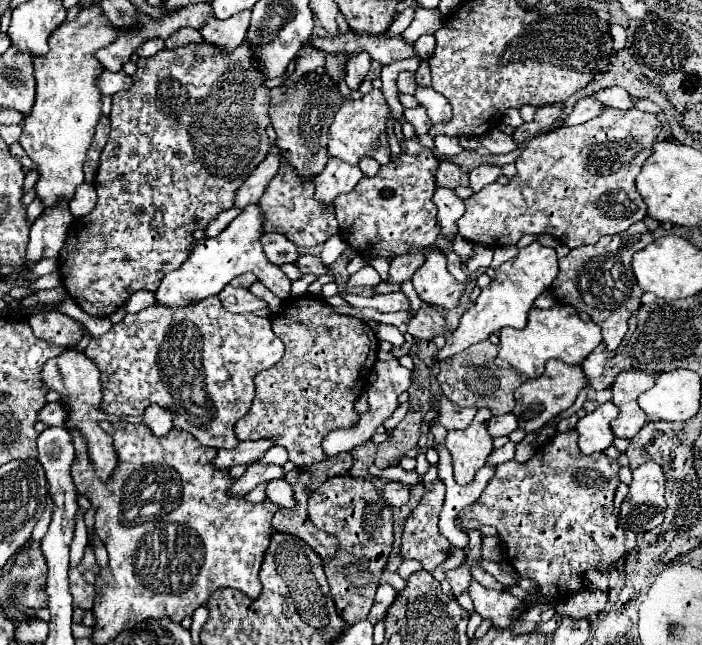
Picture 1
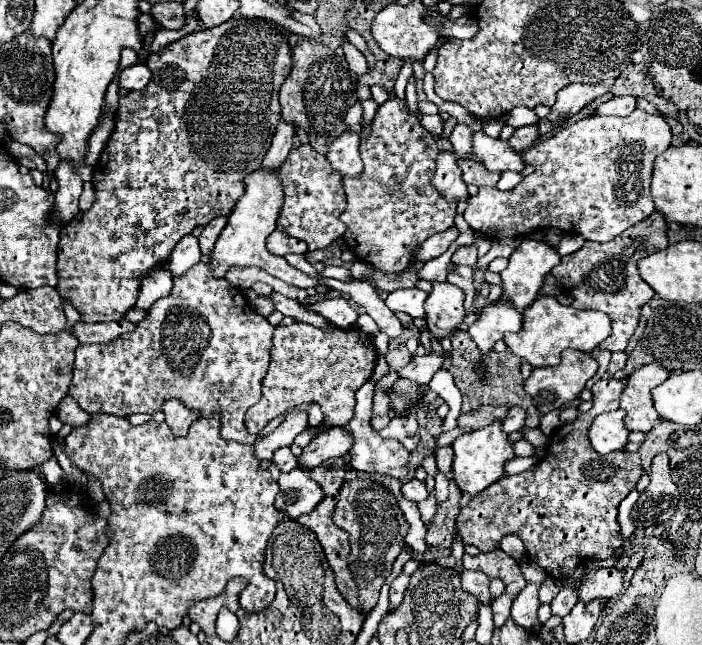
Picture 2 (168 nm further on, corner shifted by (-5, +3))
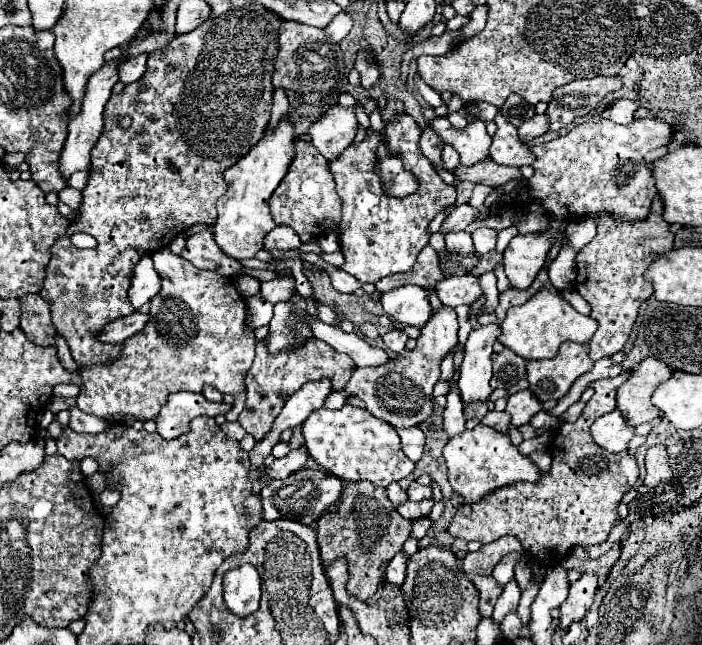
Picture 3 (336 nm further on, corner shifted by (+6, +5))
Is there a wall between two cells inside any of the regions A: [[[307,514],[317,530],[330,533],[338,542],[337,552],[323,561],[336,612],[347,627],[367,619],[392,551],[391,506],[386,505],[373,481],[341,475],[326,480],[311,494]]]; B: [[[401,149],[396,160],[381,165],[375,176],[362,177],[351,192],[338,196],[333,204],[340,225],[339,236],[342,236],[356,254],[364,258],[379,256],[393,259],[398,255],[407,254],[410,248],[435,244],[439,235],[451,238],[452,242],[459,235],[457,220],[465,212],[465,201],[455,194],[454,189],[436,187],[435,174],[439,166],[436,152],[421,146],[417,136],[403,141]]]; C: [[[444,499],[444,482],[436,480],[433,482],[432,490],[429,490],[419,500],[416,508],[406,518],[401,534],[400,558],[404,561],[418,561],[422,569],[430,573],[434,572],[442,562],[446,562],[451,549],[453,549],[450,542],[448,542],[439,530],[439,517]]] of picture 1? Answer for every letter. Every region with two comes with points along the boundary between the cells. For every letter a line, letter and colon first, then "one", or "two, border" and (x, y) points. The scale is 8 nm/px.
A: one
B: two, border (436, 187), (433, 191), (432, 200), (441, 234)
C: one

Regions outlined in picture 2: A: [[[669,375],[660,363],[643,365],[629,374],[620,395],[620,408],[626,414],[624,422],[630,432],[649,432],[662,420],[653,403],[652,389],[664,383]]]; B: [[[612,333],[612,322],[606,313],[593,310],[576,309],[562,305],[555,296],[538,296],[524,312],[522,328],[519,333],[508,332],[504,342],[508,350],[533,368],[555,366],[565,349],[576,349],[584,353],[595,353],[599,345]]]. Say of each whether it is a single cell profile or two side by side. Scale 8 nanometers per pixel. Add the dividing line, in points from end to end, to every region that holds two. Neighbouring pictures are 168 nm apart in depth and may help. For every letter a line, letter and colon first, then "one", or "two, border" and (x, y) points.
A: one
B: one

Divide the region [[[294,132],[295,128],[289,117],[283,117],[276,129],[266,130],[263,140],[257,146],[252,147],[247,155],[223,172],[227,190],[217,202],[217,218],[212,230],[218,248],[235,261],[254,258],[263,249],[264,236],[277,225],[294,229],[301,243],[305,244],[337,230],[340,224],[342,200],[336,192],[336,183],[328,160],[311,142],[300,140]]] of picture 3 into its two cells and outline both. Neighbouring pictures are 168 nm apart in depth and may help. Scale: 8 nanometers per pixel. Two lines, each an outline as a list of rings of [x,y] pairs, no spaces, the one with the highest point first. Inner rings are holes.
[[[283,117],[276,129],[266,130],[257,146],[223,172],[227,190],[217,202],[217,218],[212,230],[218,248],[235,261],[254,258],[263,249],[264,236],[277,227],[271,215],[269,200],[288,172],[294,157],[294,132],[289,117]]]
[[[296,137],[295,154],[288,172],[270,196],[269,207],[276,225],[291,227],[305,244],[337,230],[341,221],[342,200],[336,192],[334,175],[329,162],[321,155],[311,142]]]

